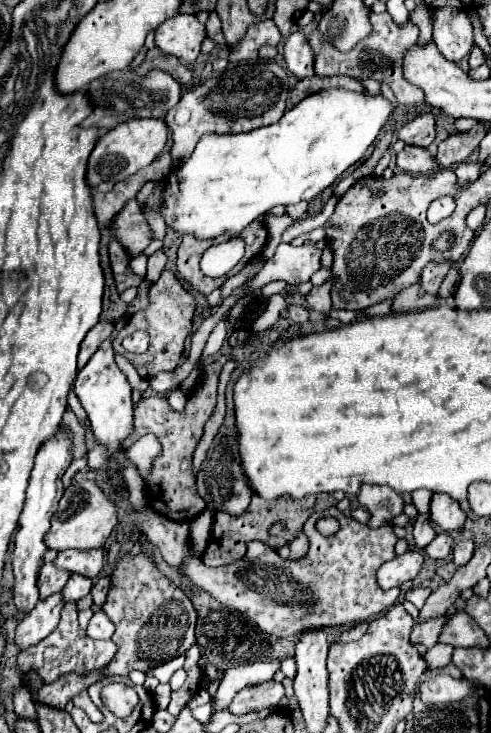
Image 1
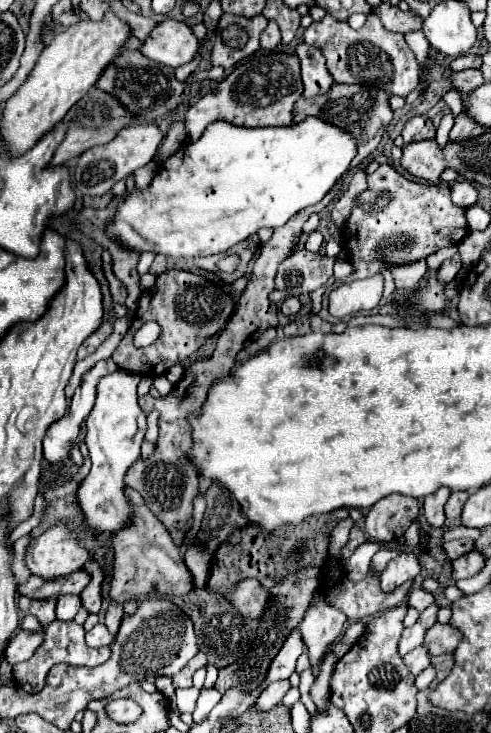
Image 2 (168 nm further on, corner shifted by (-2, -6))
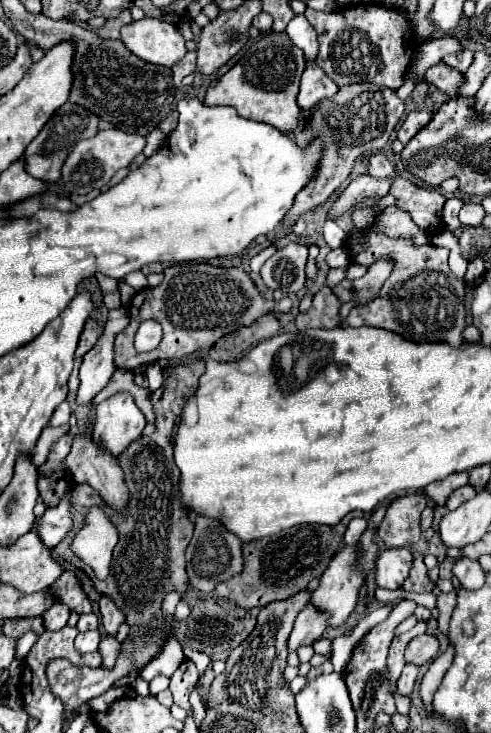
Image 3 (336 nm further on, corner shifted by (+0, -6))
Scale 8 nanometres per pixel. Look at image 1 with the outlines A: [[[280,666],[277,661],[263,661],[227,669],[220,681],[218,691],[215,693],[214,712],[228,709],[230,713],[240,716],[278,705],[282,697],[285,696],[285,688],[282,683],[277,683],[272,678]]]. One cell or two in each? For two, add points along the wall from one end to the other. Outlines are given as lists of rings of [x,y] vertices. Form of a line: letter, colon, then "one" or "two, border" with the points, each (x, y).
A: two, border (271, 680), (244, 686), (227, 704), (227, 708)

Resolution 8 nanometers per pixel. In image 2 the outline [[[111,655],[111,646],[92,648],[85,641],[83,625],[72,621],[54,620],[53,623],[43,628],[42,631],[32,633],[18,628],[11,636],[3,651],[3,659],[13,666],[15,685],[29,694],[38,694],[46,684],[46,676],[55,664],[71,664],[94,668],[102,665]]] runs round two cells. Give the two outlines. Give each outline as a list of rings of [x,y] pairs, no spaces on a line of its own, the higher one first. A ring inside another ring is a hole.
[[[54,620],[53,623],[43,628],[44,639],[42,645],[34,652],[34,655],[27,661],[17,663],[13,666],[13,678],[15,685],[29,694],[38,694],[46,684],[46,676],[49,675],[50,668],[55,664],[71,664],[71,666],[81,666],[94,668],[102,665],[111,655],[111,646],[102,648],[92,648],[85,641],[85,630],[83,625],[72,621]]]
[[[18,628],[17,632],[11,636],[3,651],[3,659],[8,664],[15,666],[17,663],[27,661],[42,645],[44,639],[43,631],[32,633]]]

